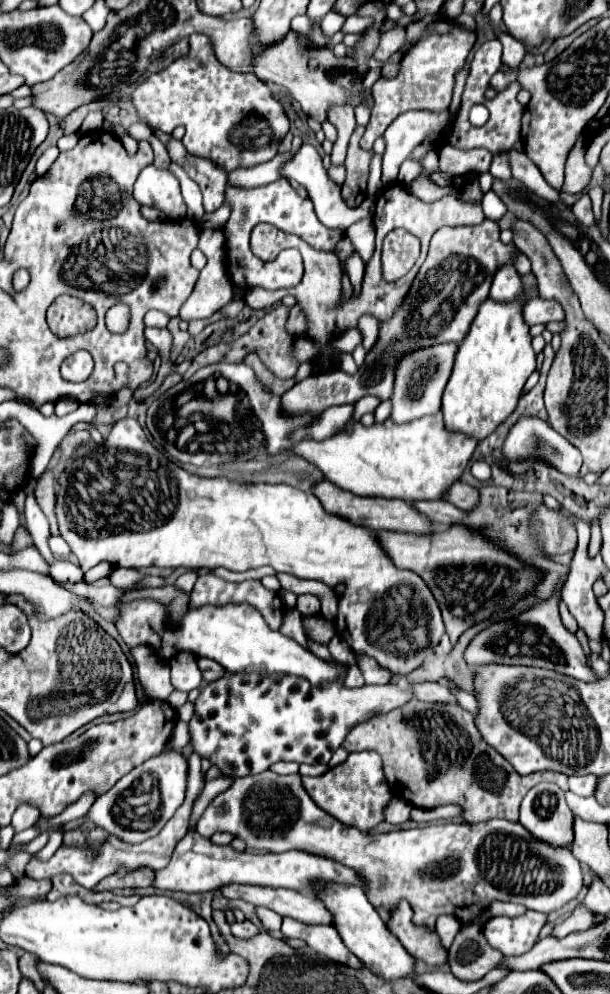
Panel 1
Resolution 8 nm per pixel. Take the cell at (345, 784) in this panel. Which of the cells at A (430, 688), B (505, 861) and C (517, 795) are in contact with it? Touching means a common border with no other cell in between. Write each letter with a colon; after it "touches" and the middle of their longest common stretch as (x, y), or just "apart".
A: apart
B: touches (326, 811)
C: touches (381, 766)

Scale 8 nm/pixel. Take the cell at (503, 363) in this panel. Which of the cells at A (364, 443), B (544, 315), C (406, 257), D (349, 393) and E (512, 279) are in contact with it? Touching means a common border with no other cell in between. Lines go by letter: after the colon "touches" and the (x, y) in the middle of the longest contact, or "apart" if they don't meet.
A: touches (454, 430)
B: touches (522, 316)
C: apart
D: touches (474, 319)
E: touches (504, 302)

